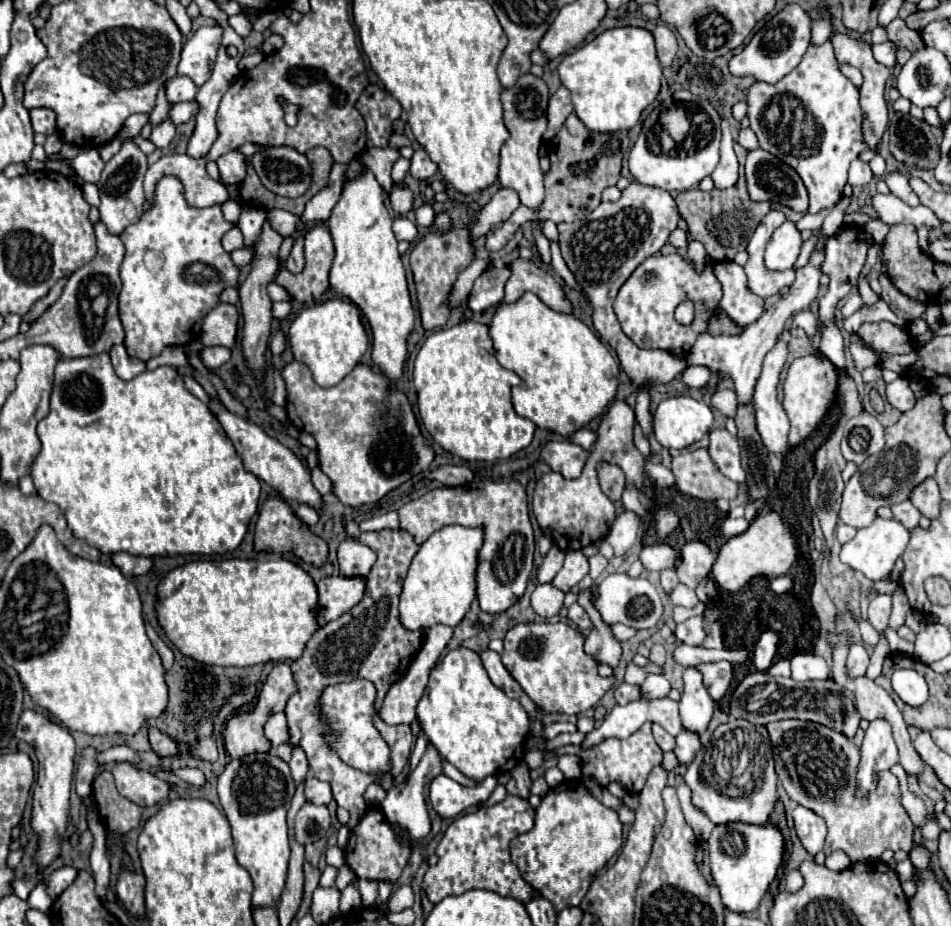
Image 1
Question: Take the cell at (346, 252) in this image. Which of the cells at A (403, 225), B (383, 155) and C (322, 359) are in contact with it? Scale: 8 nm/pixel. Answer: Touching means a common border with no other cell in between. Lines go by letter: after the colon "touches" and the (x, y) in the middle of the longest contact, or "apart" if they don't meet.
A: touches (393, 230)
B: touches (373, 175)
C: touches (353, 303)

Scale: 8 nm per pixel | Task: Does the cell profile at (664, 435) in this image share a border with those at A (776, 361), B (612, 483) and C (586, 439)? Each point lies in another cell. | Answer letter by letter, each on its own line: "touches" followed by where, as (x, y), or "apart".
A: apart
B: apart
C: apart

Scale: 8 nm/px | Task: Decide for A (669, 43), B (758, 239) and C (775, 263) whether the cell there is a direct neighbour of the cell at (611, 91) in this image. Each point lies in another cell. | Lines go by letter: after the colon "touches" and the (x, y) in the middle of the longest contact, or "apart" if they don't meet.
A: touches (656, 50)
B: apart
C: apart

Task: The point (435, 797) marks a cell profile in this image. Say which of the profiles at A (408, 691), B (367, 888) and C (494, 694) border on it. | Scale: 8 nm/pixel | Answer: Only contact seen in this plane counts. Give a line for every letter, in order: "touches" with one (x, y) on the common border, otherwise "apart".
A: apart
B: apart
C: touches (491, 775)

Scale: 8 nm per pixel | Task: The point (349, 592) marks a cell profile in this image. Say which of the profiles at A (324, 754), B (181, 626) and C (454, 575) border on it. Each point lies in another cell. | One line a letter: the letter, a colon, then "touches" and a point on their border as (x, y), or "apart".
A: touches (350, 609)
B: touches (316, 605)
C: apart

